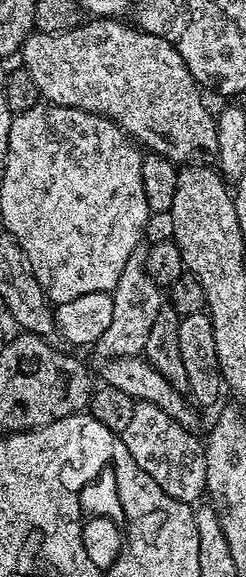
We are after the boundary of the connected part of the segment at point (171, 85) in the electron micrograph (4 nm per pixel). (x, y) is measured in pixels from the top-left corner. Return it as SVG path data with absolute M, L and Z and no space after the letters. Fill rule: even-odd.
M92 17L81 22L79 27L53 35L33 30L20 48L18 59L30 73L37 96L45 103L104 115L111 123L117 123L137 144L148 146L149 152L165 155L177 165L199 160L200 151L205 151L208 157L215 156L218 133L214 111L204 104L200 96L202 88L190 73L186 61L182 61L178 49L160 35L141 31L136 25L127 27L116 17Z

